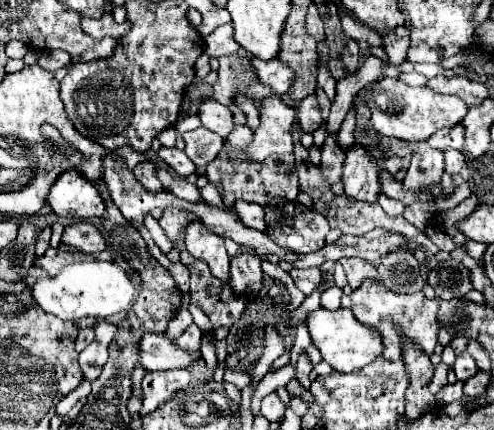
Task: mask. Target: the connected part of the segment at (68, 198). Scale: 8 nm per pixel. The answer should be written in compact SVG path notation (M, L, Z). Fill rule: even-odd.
M65 171L53 183L47 203L57 217L91 219L103 217L105 205L97 187L77 171Z

